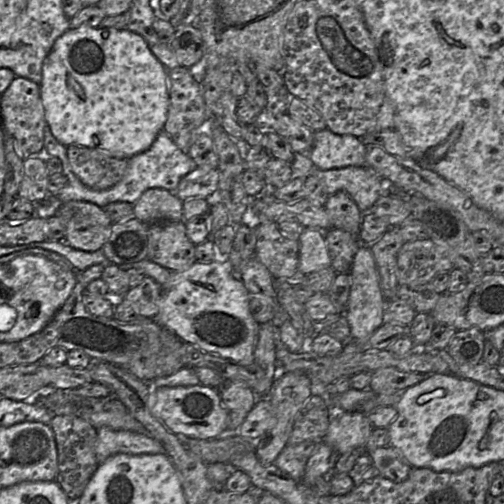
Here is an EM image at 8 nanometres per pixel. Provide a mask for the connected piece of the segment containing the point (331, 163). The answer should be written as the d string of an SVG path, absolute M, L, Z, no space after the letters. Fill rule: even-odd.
M328 128L315 131L309 157L321 170L367 166L366 144L353 135L339 135Z

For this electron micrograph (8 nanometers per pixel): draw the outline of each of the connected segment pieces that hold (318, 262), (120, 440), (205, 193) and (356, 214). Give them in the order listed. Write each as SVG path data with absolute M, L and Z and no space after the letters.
M305 227L299 240L298 270L304 274L331 266L325 232L312 227Z
M102 427L97 430L95 448L99 463L115 454L158 454L166 453L162 443L151 436L127 430L115 430Z
M197 166L185 175L178 184L175 194L182 200L207 198L218 189L219 171L210 166Z
M346 192L331 194L325 204L332 227L341 228L358 237L364 213Z

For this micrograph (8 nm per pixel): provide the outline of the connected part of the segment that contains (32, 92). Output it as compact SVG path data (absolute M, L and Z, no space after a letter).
M16 76L1 96L1 119L5 133L14 138L17 152L23 159L43 153L44 128L47 122L40 94L40 84Z

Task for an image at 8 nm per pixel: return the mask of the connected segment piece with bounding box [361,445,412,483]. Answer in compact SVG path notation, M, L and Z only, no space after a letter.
M388 445L373 451L365 451L361 455L370 455L380 476L390 479L395 483L407 479L412 466L406 461L403 454L396 448Z

